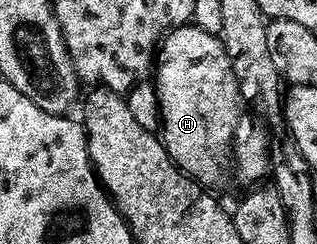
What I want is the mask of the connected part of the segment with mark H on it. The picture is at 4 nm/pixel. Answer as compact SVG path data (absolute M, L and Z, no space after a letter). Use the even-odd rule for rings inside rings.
M193 24L178 26L163 37L156 51L156 65L152 70L152 85L158 98L160 115L160 141L178 169L201 186L214 188L232 170L234 133L244 103L238 94L236 76L222 47L221 37L209 34Z

